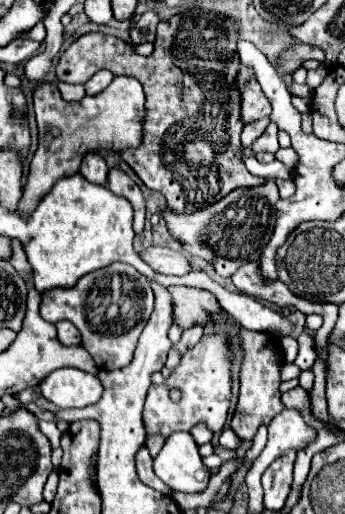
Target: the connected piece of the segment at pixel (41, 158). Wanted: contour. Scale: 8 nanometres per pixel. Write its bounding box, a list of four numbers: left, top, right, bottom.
[18,76,144,216]

